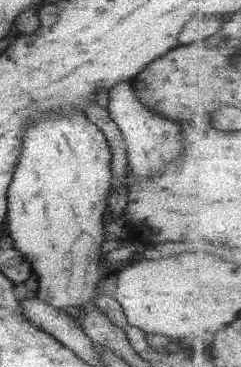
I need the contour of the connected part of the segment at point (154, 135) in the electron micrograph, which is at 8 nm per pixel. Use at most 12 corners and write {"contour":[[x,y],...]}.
{"contour":[[130,80],[108,91],[133,179],[179,157],[179,127],[134,96]]}

